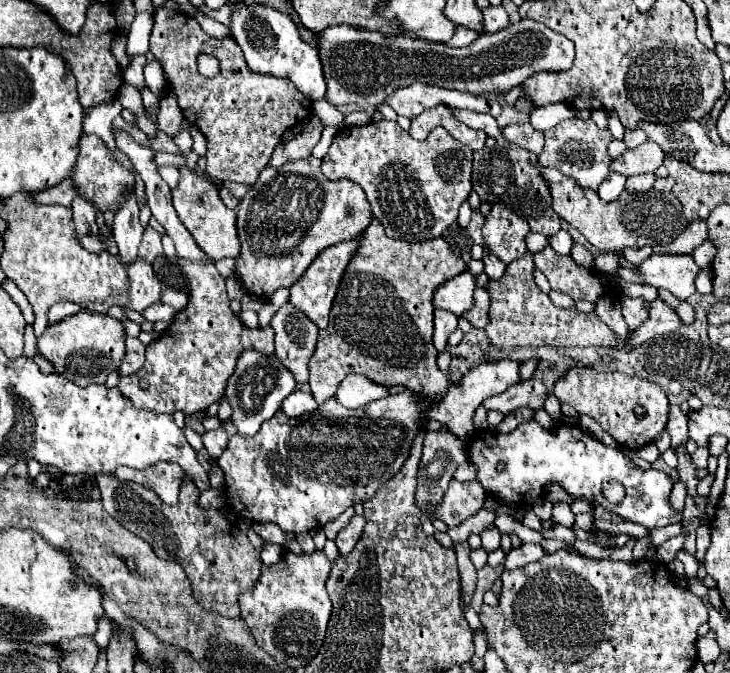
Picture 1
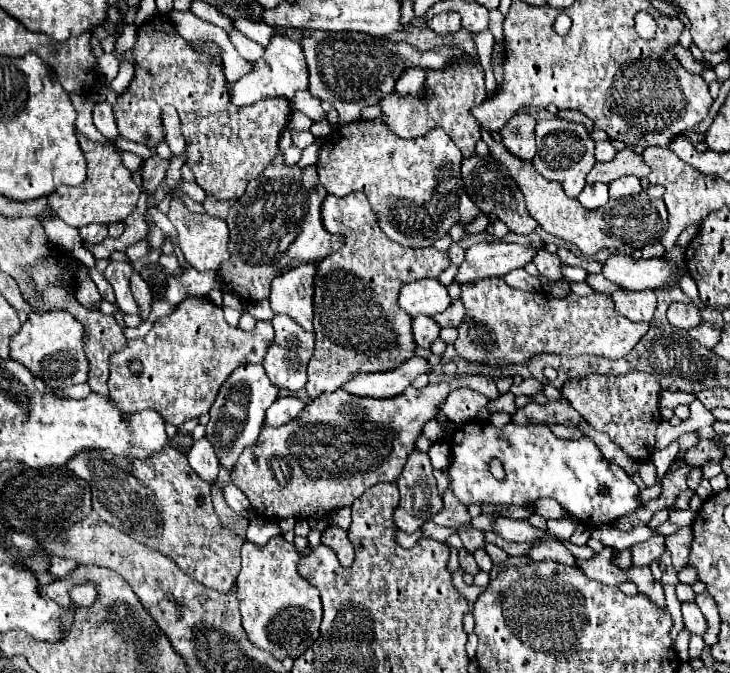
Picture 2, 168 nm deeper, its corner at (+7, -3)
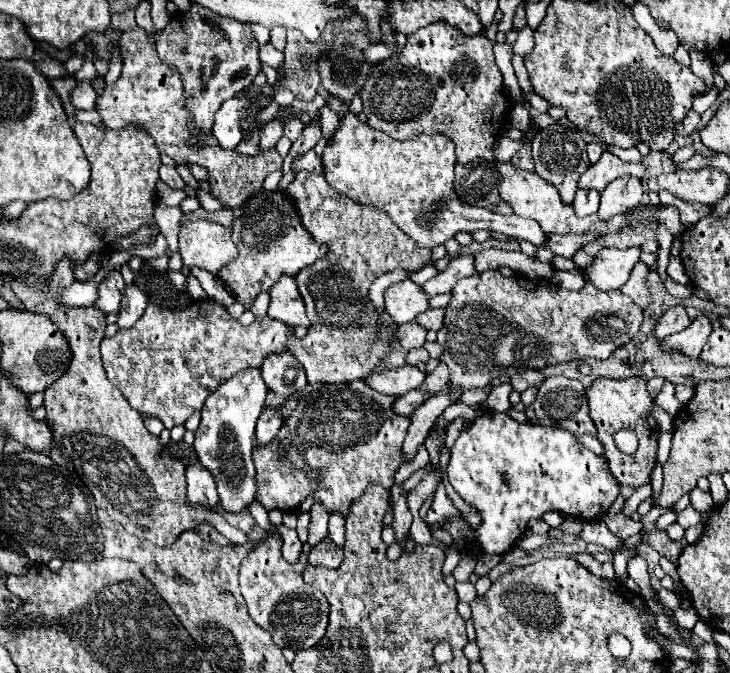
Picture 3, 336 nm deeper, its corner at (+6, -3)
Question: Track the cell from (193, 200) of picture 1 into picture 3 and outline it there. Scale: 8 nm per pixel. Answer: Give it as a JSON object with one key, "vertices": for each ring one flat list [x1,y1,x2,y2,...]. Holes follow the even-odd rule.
{"vertices":[[194,220,180,226,180,256,184,266,218,274,236,254,238,248,230,238,230,228,210,220]]}

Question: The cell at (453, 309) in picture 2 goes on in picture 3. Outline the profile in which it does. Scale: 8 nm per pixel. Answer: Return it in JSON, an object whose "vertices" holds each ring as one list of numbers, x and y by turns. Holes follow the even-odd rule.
{"vertices":[[444,308,426,310,426,312,418,314,416,322,418,322,420,326,424,326,426,330,440,330,440,328,442,328,442,314,444,314]]}

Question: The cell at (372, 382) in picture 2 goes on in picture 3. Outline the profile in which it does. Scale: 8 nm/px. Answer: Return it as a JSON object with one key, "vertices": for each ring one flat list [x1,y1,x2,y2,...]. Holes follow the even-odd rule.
{"vertices":[[402,366,398,370,376,372,366,382,368,382,368,386,372,386,374,390,378,390,382,394,398,396,398,394,406,394,406,392,418,388,422,384,424,376,426,374,420,372,416,366]]}

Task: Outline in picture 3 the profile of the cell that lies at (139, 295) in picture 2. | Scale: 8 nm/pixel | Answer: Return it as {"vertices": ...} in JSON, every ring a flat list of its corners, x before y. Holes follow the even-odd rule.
{"vertices":[[134,284,127,285,121,300,121,308,118,313,117,325,119,328,132,328,132,326,136,324,136,320,144,314,146,304,148,304,148,298,144,296,144,292,138,290]]}

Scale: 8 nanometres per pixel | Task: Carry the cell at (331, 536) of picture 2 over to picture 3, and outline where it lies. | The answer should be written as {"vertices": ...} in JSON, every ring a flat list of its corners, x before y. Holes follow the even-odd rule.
{"vertices":[[324,538,308,554,308,562,312,566,326,566,326,568,338,568,342,564,342,558,344,558,342,548,336,546,330,538]]}

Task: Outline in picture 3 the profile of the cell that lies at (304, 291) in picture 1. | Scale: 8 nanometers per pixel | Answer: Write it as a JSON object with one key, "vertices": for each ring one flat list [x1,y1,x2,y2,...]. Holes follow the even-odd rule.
{"vertices":[[282,276,270,288,268,316,288,326,304,326,304,328,310,326,310,320,306,318,304,302,302,302,302,296,298,294,294,276]]}

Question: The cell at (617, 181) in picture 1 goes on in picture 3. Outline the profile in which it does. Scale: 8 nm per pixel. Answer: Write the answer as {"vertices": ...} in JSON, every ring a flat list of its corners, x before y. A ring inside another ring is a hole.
{"vertices":[[578,190,576,198,572,202,576,216,590,216,596,214,598,210,598,202,600,202,600,194,596,190]]}

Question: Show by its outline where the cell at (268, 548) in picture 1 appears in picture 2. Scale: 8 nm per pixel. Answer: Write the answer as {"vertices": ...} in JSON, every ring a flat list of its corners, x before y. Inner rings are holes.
{"vertices":[[251,518,247,528,247,540,255,546,265,546,273,536,279,534,279,522,271,518]]}

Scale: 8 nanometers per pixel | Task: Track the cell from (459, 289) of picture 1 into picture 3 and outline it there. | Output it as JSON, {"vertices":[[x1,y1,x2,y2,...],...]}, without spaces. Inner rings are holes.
{"vertices":[[404,280,386,288,384,304,386,312,398,326,404,322,412,322,420,312,428,310,426,294,422,294,422,288,412,280]]}

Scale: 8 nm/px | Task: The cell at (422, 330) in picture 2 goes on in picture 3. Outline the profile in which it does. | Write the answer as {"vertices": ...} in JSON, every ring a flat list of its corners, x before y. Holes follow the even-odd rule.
{"vertices":[[408,322,406,326,398,326,396,328,396,342,404,348,404,350,412,350,412,348,420,348,426,342,426,328,418,326,416,322]]}

